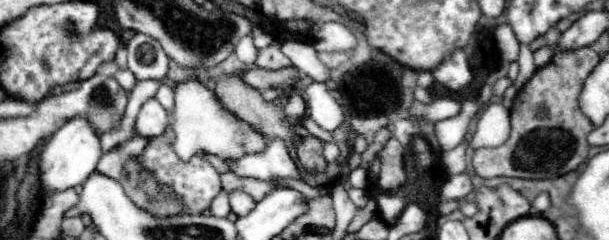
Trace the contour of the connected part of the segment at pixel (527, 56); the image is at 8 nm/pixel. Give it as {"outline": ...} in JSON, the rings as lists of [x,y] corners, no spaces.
{"outline":[[[522,44],[522,46],[520,46],[520,58],[518,58],[520,74],[518,74],[518,78],[514,80],[514,86],[516,86],[516,88],[522,88],[522,86],[526,84],[526,80],[528,80],[528,78],[534,74],[534,70],[536,70],[532,54],[534,54],[534,52],[532,52],[526,44]]]}

